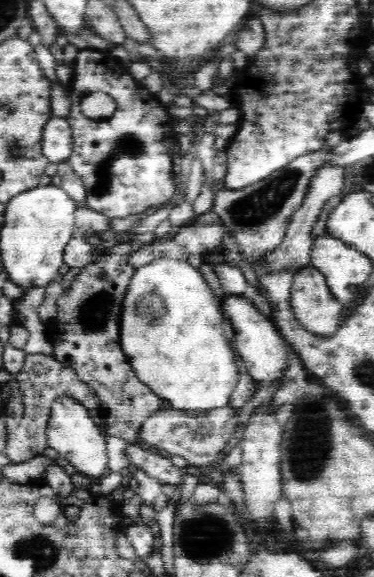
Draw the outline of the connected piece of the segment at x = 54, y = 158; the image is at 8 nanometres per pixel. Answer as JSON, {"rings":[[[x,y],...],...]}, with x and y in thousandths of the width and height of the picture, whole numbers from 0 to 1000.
{"rings":[[[142,203],[112,227],[115,269],[142,282],[182,279],[195,262],[195,236],[174,205]]]}

